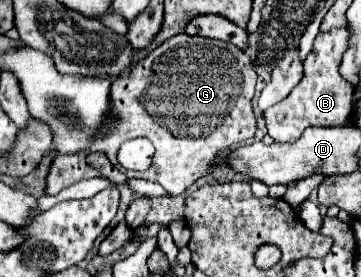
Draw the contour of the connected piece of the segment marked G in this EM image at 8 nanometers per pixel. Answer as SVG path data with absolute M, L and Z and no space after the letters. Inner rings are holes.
M186 33L166 39L164 43L160 43L160 47L156 47L140 63L136 63L136 67L132 67L126 77L122 75L112 83L110 101L112 101L112 111L116 113L116 125L112 127L112 131L106 137L98 139L88 151L80 151L76 155L54 155L54 163L48 173L46 193L56 195L80 179L96 177L98 175L96 169L90 167L86 161L86 157L94 151L106 153L110 163L118 167L116 153L120 145L136 137L146 137L154 143L156 153L154 153L152 167L142 173L134 173L126 169L122 171L128 177L140 177L140 179L160 183L170 195L184 193L200 177L206 177L212 171L220 151L232 151L234 149L232 145L238 145L254 137L256 133L256 115L252 109L254 87L256 87L256 71L254 71L252 59L244 51L240 51L236 45L222 43L208 37L192 37Z

